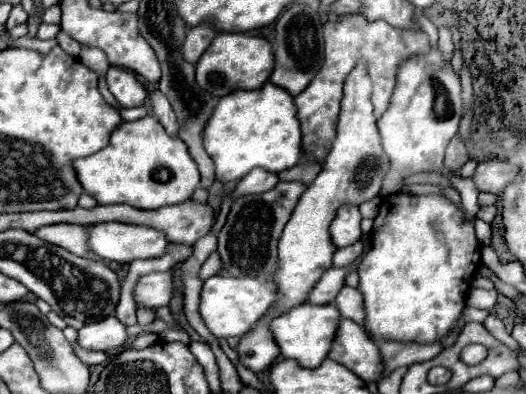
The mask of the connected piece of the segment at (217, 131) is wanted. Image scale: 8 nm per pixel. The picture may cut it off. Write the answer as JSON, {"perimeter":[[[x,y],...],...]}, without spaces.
{"perimeter":[[[266,81],[258,89],[232,91],[230,95],[218,101],[216,111],[212,113],[212,119],[208,121],[208,131],[204,131],[204,147],[208,155],[212,155],[212,161],[216,167],[216,179],[222,183],[242,179],[254,167],[264,167],[272,173],[280,173],[294,167],[302,159],[302,131],[300,131],[298,109],[294,105],[294,97],[270,81]]]}

